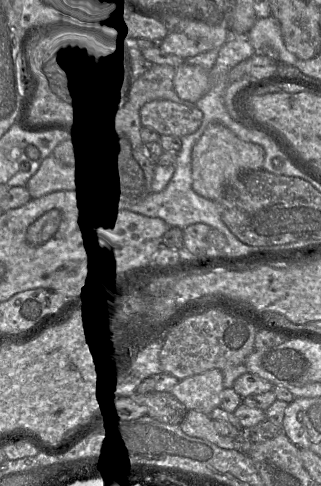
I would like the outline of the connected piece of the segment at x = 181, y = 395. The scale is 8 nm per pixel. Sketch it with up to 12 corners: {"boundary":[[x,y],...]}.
{"boundary":[[223,371],[179,380],[170,392],[187,409],[220,405]]}

